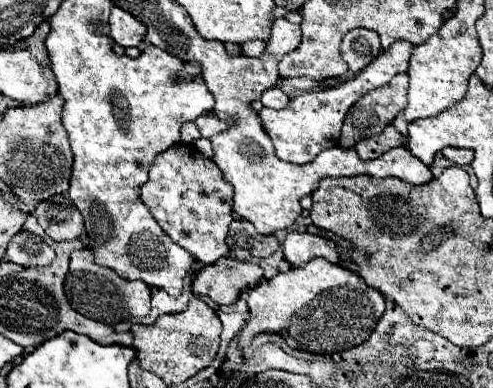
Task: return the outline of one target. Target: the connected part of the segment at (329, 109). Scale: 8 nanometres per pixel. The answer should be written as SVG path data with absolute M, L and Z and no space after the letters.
M396 41L388 51L382 51L364 71L360 71L350 81L342 81L336 87L328 87L328 89L320 89L320 91L306 91L306 93L294 97L284 109L278 109L278 111L262 107L258 117L260 117L264 131L270 135L270 139L274 143L278 159L296 163L296 165L304 165L304 163L312 161L320 151L336 147L346 111L370 89L376 89L384 83L388 83L398 73L406 73L412 47L414 45L408 45L406 41Z

